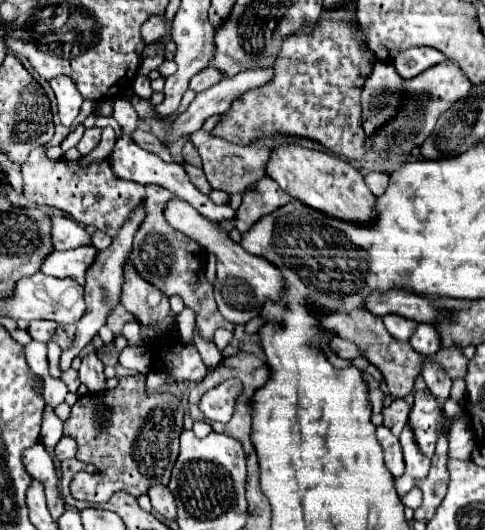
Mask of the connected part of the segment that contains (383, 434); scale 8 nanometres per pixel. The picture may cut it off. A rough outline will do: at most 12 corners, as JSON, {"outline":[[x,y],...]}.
{"outline":[[387,427],[377,429],[385,465],[393,477],[403,475],[403,451]]}

